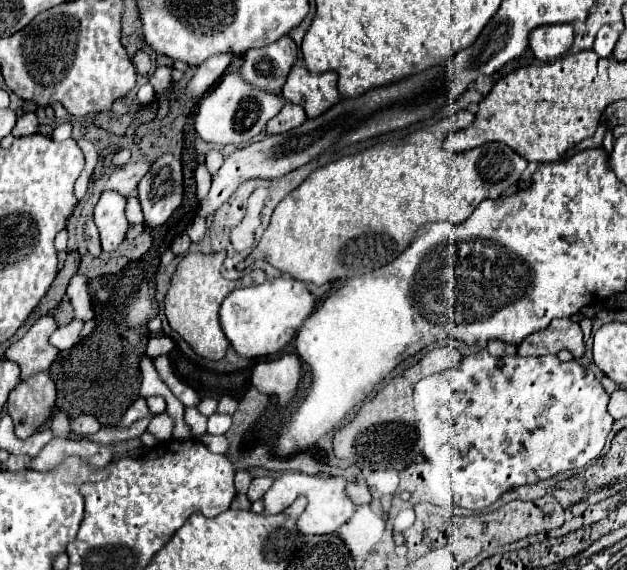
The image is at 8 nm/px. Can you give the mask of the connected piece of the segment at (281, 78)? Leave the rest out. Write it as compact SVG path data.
M283 36L269 46L249 50L245 54L245 62L239 70L239 76L259 90L281 96L281 88L295 60L297 46L289 36Z

